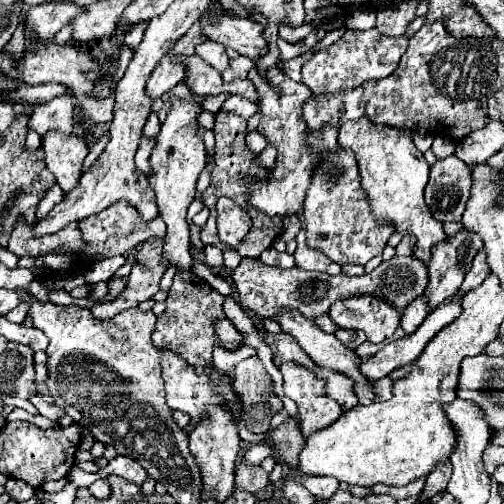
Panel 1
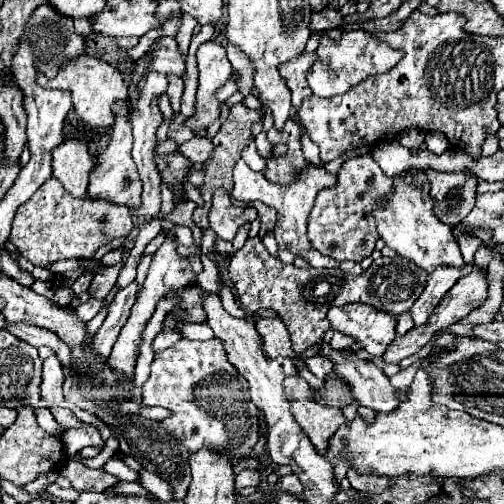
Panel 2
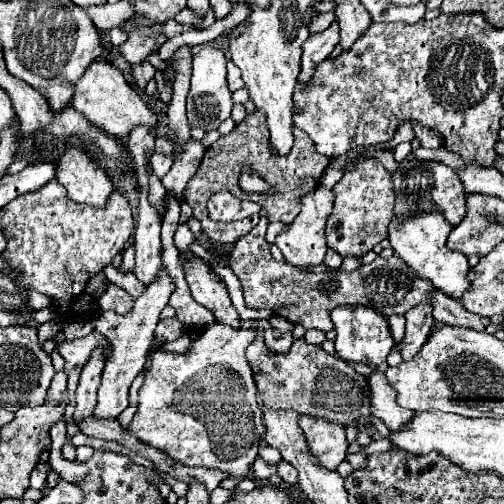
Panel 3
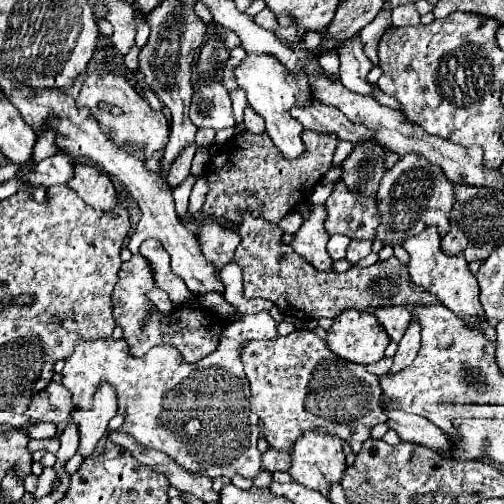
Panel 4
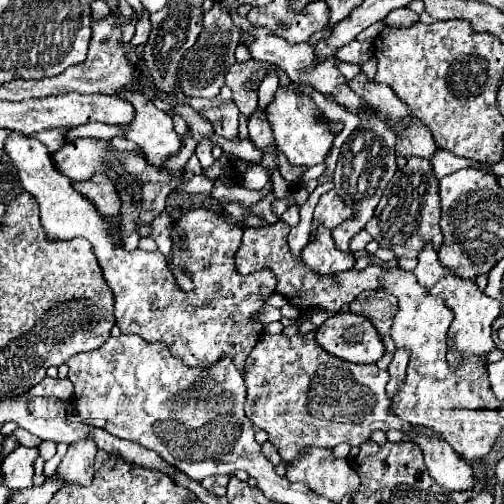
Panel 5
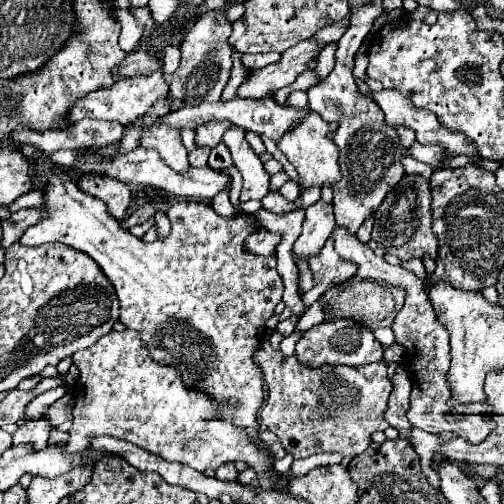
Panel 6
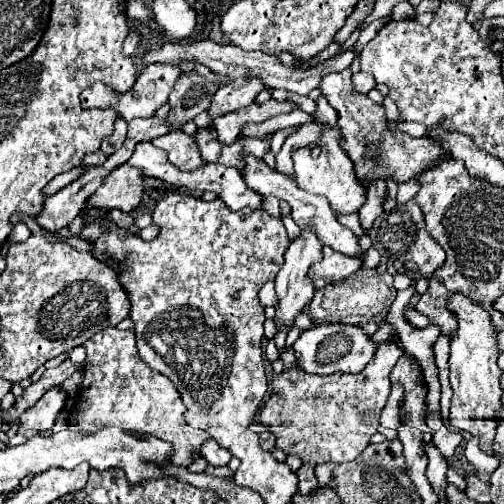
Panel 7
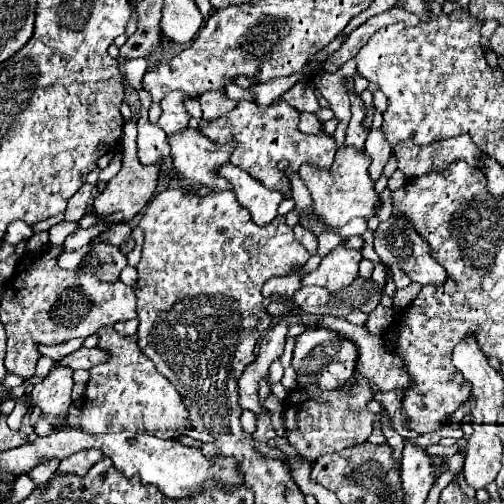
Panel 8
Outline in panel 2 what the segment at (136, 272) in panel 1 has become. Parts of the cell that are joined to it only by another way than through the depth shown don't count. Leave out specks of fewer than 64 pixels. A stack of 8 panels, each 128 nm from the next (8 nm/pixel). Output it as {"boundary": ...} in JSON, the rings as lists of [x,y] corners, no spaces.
{"boundary":[[[92,298],[90,302],[82,304],[76,308],[76,314],[80,316],[80,320],[92,320],[108,302],[104,298]]]}

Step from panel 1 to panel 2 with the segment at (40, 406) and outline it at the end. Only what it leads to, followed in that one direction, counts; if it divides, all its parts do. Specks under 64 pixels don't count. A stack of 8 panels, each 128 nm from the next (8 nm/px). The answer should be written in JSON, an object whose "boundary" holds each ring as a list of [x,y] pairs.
{"boundary":[[[50,408],[54,420],[62,426],[62,428],[74,428],[74,426],[80,426],[82,422],[72,414],[72,410],[68,408]]]}

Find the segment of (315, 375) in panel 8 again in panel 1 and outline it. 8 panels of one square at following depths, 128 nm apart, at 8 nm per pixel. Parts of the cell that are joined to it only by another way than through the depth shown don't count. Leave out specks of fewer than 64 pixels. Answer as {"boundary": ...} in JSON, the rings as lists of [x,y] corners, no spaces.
{"boundary":[[[352,296],[332,304],[328,316],[338,328],[362,330],[368,342],[380,344],[400,326],[400,312],[376,296]]]}

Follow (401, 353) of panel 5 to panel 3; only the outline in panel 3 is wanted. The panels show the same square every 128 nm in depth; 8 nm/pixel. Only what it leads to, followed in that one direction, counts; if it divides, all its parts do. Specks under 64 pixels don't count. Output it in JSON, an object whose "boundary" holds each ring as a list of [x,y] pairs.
{"boundary":[[[418,304],[404,316],[406,316],[406,336],[400,352],[404,360],[412,360],[428,340],[436,320],[432,318],[432,304]]]}

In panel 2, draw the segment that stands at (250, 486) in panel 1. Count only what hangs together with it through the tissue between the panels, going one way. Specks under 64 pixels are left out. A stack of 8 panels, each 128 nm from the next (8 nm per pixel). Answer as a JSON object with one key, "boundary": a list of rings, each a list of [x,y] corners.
{"boundary":[[[244,470],[236,476],[236,490],[242,490],[246,486],[258,486],[262,482],[262,472],[258,470]]]}

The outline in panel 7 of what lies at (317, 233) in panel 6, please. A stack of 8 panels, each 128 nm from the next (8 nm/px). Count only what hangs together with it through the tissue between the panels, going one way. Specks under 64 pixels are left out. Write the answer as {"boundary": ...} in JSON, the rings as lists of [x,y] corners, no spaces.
{"boundary":[[[304,228],[298,238],[290,240],[290,246],[288,246],[288,250],[286,250],[284,266],[282,266],[282,270],[278,272],[276,282],[274,282],[274,284],[276,284],[276,294],[278,294],[278,298],[280,298],[280,302],[278,302],[278,306],[276,306],[276,320],[274,320],[278,326],[280,326],[280,324],[294,324],[294,318],[296,318],[296,316],[304,310],[304,306],[312,300],[312,296],[314,296],[314,284],[312,284],[312,280],[308,278],[308,268],[310,268],[316,260],[320,260],[320,256],[322,256],[322,246],[320,246],[318,236],[312,232],[312,228]]]}

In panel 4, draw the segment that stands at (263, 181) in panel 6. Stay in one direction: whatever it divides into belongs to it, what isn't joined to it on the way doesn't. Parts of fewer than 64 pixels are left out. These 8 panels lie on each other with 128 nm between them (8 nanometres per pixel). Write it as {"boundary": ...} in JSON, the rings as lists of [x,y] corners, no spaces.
{"boundary":[[[204,80],[196,86],[190,104],[190,120],[198,128],[212,130],[232,128],[236,124],[228,90],[218,80]]]}

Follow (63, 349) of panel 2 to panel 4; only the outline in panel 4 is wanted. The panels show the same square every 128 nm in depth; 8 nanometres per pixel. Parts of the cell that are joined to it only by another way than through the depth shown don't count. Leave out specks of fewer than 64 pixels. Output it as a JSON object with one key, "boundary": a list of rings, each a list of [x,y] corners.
{"boundary":[[[268,312],[240,316],[240,320],[230,322],[224,328],[224,336],[220,336],[220,344],[216,346],[216,352],[192,364],[184,362],[180,352],[172,346],[154,346],[146,352],[146,356],[134,358],[130,354],[126,340],[112,340],[112,338],[80,340],[72,356],[66,358],[66,366],[62,370],[64,376],[62,384],[70,390],[72,404],[80,410],[88,410],[92,408],[92,396],[100,380],[108,380],[118,392],[118,406],[120,406],[118,412],[126,412],[126,420],[120,432],[134,436],[146,448],[168,454],[188,472],[204,474],[208,478],[218,478],[218,476],[232,478],[236,474],[244,478],[254,478],[262,470],[260,464],[262,454],[256,446],[260,438],[260,418],[256,418],[256,414],[248,408],[250,384],[240,364],[240,344],[252,340],[276,340],[276,336],[278,336],[276,322]]]}

